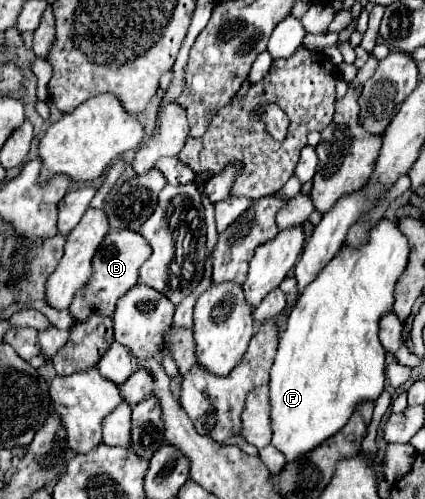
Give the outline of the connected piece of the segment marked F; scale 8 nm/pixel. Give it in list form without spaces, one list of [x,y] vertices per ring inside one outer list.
[[[382,219],[370,231],[370,243],[360,249],[342,247],[340,253],[322,269],[322,273],[304,289],[280,335],[278,353],[270,369],[271,444],[284,453],[286,461],[296,461],[314,451],[322,441],[338,433],[358,405],[376,401],[386,385],[386,351],[378,339],[378,321],[392,307],[392,289],[408,263],[408,241],[398,225]]]

